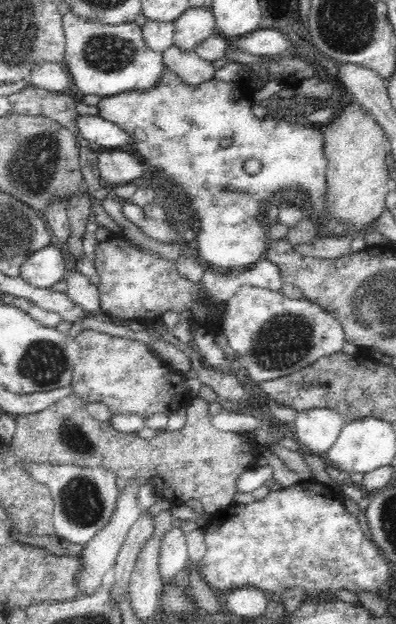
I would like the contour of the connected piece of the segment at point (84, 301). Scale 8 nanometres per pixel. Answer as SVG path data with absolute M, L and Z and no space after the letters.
M78 270L72 271L66 280L67 290L65 293L74 304L81 306L89 314L98 314L101 311L99 300L99 288Z

